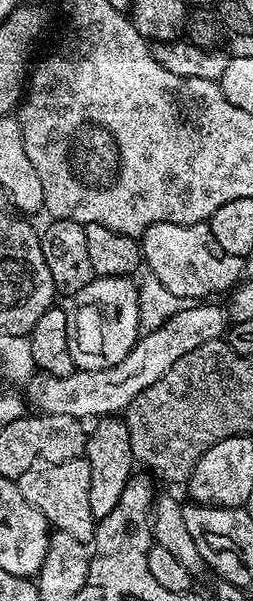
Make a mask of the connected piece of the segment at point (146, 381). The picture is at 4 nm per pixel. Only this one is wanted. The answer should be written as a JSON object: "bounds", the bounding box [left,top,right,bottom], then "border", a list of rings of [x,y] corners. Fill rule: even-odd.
{"bounds":[28,302,227,418],"border":[[[197,302],[192,306],[182,307],[161,328],[146,331],[138,339],[133,349],[119,362],[103,370],[82,372],[75,370],[67,378],[55,378],[37,374],[28,381],[29,396],[38,413],[67,414],[78,418],[93,416],[100,418],[112,414],[124,413],[125,409],[151,382],[159,382],[183,354],[195,350],[195,346],[203,346],[203,342],[222,339],[227,332],[227,312],[217,302]]]}

